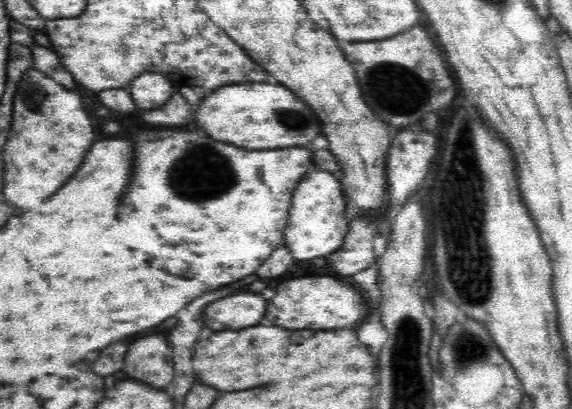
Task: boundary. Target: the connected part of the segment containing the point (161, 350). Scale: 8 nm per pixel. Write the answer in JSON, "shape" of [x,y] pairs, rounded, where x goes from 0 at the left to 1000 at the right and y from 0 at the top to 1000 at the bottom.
{"shape":[[[280,817],[255,822],[224,846],[217,910],[227,924],[287,951],[301,936],[302,885],[294,831]]]}

